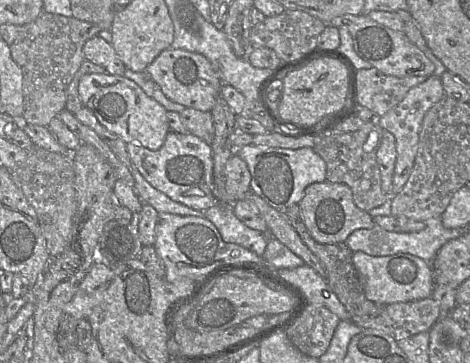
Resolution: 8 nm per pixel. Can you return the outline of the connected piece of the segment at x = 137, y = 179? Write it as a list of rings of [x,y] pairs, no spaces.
[[[132,163],[131,175],[134,179],[134,190],[143,203],[151,205],[158,213],[177,214],[180,216],[205,217],[200,210],[194,210],[169,198],[154,188]]]

